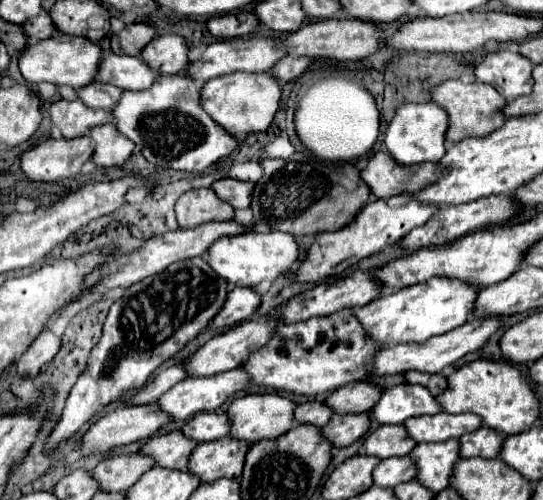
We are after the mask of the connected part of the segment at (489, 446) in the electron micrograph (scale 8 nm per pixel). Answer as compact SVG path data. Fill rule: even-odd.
M479 427L473 433L465 433L459 437L459 457L469 459L475 455L467 455L467 453L497 453L501 449L501 439L505 439L505 435L497 435L497 431L489 431L489 427Z

